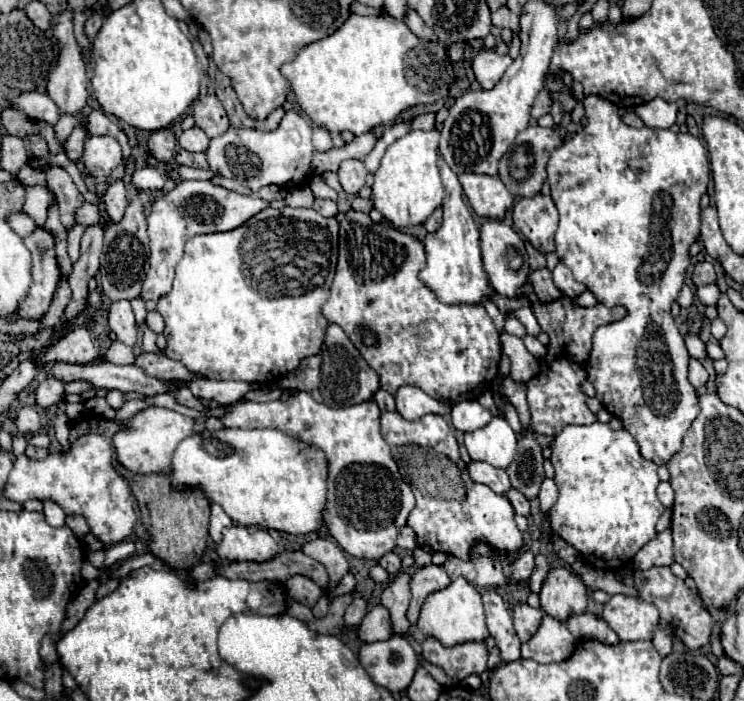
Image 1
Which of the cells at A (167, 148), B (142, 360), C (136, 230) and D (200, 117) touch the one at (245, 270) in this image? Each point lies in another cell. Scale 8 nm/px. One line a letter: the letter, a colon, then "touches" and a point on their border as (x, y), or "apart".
A: apart
B: touches (180, 363)
C: apart
D: apart

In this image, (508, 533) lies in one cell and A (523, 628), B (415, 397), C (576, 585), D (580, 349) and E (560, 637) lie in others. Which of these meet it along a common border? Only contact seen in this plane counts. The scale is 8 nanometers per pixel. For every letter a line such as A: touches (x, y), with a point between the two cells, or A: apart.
A: apart
B: touches (419, 417)
C: apart
D: apart
E: apart

